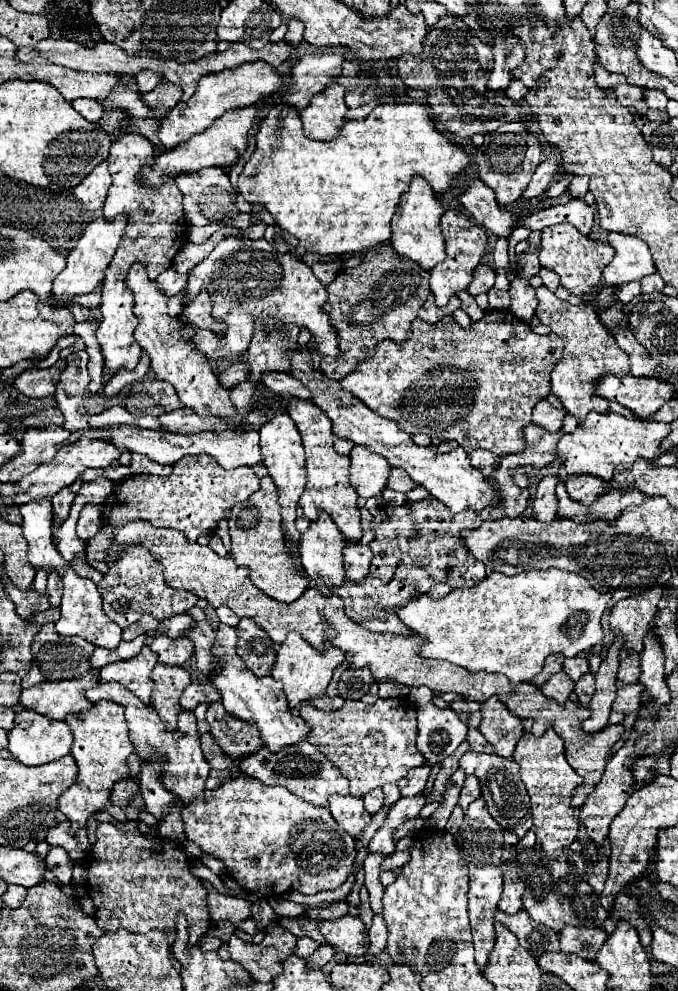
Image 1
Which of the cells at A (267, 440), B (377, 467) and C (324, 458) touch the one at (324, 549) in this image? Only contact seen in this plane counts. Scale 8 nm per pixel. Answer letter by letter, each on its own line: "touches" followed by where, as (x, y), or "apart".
A: touches (298, 542)
B: apart
C: touches (333, 522)

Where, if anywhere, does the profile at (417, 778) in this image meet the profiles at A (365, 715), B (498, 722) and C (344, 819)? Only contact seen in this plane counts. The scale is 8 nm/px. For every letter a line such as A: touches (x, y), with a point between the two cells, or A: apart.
A: touches (410, 770)
B: apart
C: apart

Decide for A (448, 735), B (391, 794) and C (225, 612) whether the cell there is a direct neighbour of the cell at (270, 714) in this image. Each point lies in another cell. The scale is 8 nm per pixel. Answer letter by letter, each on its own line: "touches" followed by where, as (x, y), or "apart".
A: apart
B: apart
C: touches (228, 624)

